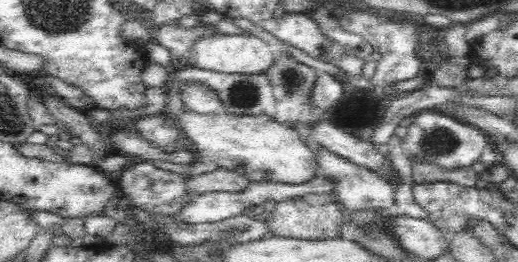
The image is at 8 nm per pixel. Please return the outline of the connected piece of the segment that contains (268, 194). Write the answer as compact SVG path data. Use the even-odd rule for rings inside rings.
M314 178L302 184L288 184L282 182L249 182L248 186L240 192L204 192L199 194L189 205L186 205L177 216L178 220L184 220L188 224L213 223L236 215L250 214L261 210L266 201L277 202L294 199L308 193L332 193L332 181L330 179Z

